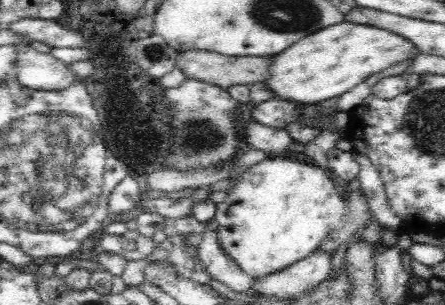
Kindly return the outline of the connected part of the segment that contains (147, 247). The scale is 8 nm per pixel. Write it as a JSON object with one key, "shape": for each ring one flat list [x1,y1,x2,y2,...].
{"shape":[[128,230,121,236,101,232,99,241,102,250,107,254,116,254,128,261,147,258,155,248,152,239,139,234,137,230]]}

